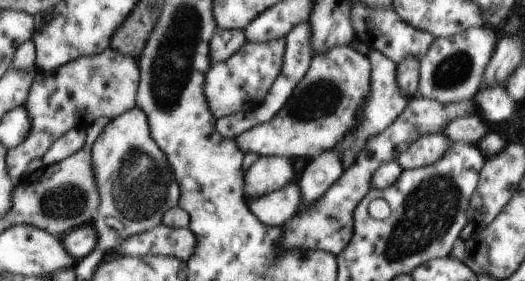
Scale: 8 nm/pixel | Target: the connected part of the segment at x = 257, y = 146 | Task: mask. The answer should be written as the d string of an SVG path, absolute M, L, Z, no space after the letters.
M350 46L334 47L326 51L326 55L313 56L309 70L304 79L296 85L288 103L270 121L255 125L235 137L236 145L245 153L258 153L260 156L284 156L292 161L307 162L326 151L333 150L346 137L346 133L354 131L358 113L364 107L364 101L370 93L370 78L371 63L368 57Z

